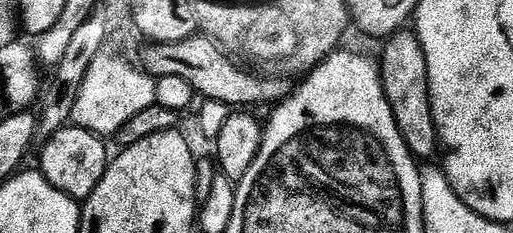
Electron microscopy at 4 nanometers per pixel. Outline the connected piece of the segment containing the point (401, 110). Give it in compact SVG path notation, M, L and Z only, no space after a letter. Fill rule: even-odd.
M400 30L386 37L383 57L378 57L379 73L389 102L397 130L416 161L424 162L440 147L439 129L435 127L431 95L429 94L429 70L425 66L425 56L414 31Z

